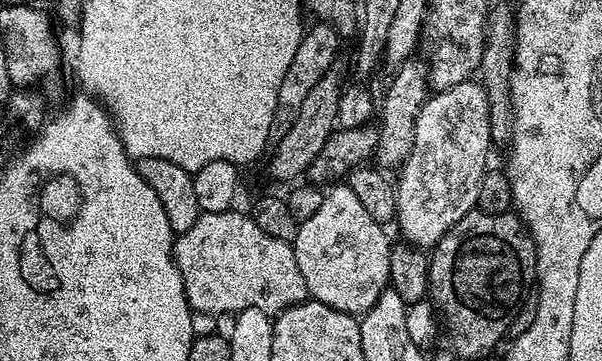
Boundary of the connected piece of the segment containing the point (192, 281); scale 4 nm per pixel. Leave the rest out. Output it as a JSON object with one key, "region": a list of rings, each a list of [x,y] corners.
{"region":[[[238,208],[211,214],[201,213],[192,228],[175,237],[173,255],[174,263],[180,268],[180,276],[184,280],[184,292],[190,301],[191,311],[199,314],[234,316],[246,308],[260,308],[268,315],[277,316],[308,298],[293,245],[276,240],[276,236],[268,236],[268,232],[262,231],[249,213],[241,214]]]}

